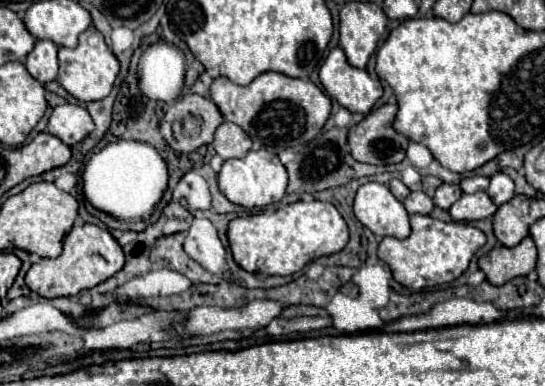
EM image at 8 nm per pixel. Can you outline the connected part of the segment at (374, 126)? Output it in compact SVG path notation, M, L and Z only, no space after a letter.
M383 105L371 111L361 123L349 129L351 155L361 163L389 165L405 159L409 139L393 129L397 105Z

